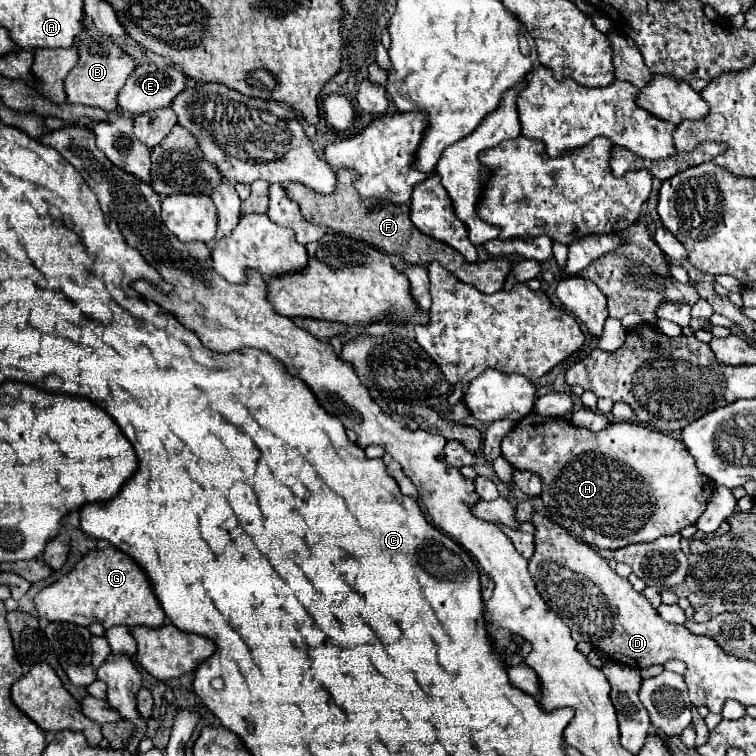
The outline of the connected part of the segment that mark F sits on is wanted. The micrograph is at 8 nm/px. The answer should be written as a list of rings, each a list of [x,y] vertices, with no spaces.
[[[337,172],[337,190],[333,194],[317,194],[305,188],[303,184],[285,184],[287,196],[299,204],[301,214],[311,224],[323,224],[339,234],[357,238],[361,242],[367,242],[371,246],[377,246],[385,254],[399,256],[409,264],[423,264],[427,266],[431,260],[437,260],[445,270],[449,270],[457,280],[475,286],[483,294],[493,294],[503,288],[503,280],[511,268],[511,262],[507,258],[489,258],[487,262],[475,262],[467,264],[455,248],[429,238],[421,234],[413,222],[409,220],[409,206],[407,204],[393,204],[385,202],[385,206],[371,206],[373,200],[365,200],[359,196],[359,192],[353,188],[355,172]]]

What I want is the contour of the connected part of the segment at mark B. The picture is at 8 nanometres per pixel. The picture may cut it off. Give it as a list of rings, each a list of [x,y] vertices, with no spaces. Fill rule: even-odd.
[[[93,34],[93,36],[97,36],[97,50],[93,52],[93,46],[89,46],[87,42],[79,44],[79,48],[77,48],[79,60],[65,78],[65,94],[71,104],[99,106],[105,112],[113,112],[113,110],[117,110],[115,96],[117,96],[119,88],[123,88],[127,76],[135,70],[135,62],[109,36],[99,36],[99,34]]]

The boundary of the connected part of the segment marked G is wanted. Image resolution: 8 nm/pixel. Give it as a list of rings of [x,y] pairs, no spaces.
[[[109,546],[105,550],[87,552],[75,568],[61,576],[57,582],[49,584],[33,598],[35,610],[47,622],[69,622],[77,626],[89,626],[99,622],[103,628],[117,624],[123,626],[161,626],[165,624],[165,614],[157,602],[151,584],[143,570],[133,558],[121,550]]]

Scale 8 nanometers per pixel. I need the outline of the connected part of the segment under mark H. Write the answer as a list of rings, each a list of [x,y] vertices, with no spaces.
[[[535,412],[521,418],[501,442],[503,458],[515,470],[527,470],[541,478],[541,502],[549,518],[593,548],[617,550],[635,542],[651,542],[695,524],[713,492],[713,482],[699,474],[683,444],[637,422],[613,422],[601,432],[581,428],[563,418],[543,418]]]

